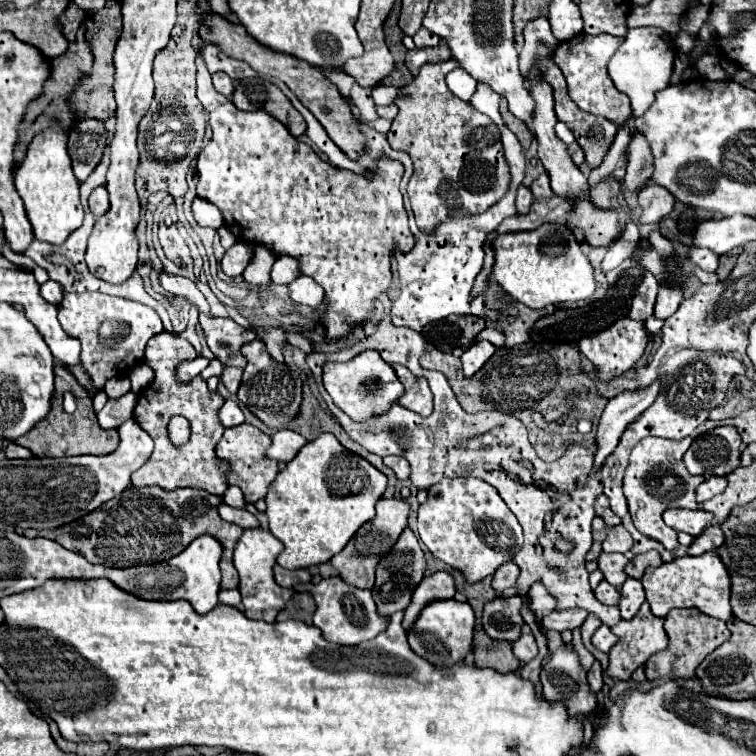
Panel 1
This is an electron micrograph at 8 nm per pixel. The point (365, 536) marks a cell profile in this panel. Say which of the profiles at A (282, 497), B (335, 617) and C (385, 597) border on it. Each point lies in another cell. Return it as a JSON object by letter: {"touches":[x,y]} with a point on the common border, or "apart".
{"A":{"touches":[356,531]},"B":{"touches":[350,584]},"C":{"touches":[384,556]}}

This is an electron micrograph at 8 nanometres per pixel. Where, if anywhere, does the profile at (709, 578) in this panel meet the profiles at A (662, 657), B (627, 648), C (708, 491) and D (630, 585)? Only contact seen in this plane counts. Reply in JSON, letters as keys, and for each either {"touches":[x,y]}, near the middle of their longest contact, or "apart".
{"A":{"touches":[698,609]},"B":{"touches":[652,611]},"C":"apart","D":{"touches":[643,589]}}

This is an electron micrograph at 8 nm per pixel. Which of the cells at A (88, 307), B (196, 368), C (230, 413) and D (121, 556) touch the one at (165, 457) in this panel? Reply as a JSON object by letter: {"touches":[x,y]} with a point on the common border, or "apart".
{"A":{"touches":[146,344]},"B":{"touches":[177,366]},"C":{"touches":[217,415]},"D":{"touches":[177,488]}}

